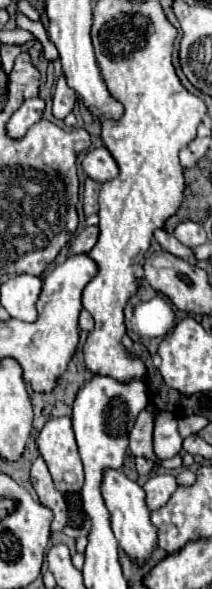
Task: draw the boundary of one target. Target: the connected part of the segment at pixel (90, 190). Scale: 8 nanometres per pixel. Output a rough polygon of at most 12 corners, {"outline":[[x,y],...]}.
{"outline":[[88,178],[84,184],[84,214],[98,212],[100,184]]}

